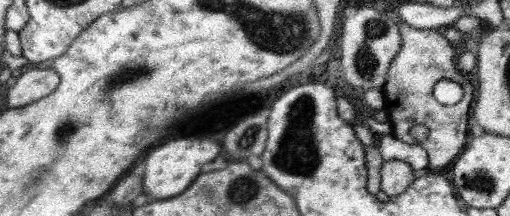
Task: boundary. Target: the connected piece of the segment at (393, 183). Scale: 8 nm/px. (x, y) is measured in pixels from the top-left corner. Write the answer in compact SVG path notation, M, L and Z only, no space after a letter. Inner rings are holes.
M401 160L383 161L381 167L381 196L397 196L413 184L414 176L411 165Z

